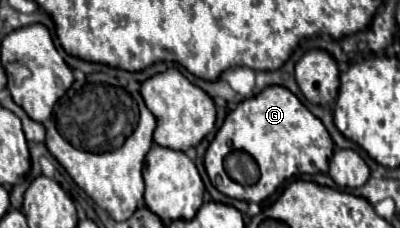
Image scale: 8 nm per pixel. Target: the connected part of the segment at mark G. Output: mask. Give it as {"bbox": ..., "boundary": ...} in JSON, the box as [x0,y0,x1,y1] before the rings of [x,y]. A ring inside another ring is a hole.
{"bbox":[205,85,333,203],"boundary":[[[271,85],[265,87],[259,95],[241,101],[235,111],[231,111],[223,123],[223,127],[217,131],[213,143],[209,145],[207,153],[205,153],[205,169],[207,175],[211,179],[211,183],[227,197],[231,199],[241,199],[241,201],[255,201],[261,203],[263,199],[267,199],[283,181],[295,177],[295,175],[315,175],[315,173],[327,173],[327,165],[329,165],[329,157],[333,153],[333,139],[327,133],[327,129],[323,127],[323,123],[287,89],[287,87],[279,87],[279,85]],[[229,149],[239,149],[239,151],[247,151],[259,165],[259,181],[257,185],[239,185],[235,183],[223,169],[223,159],[229,153]]]}

